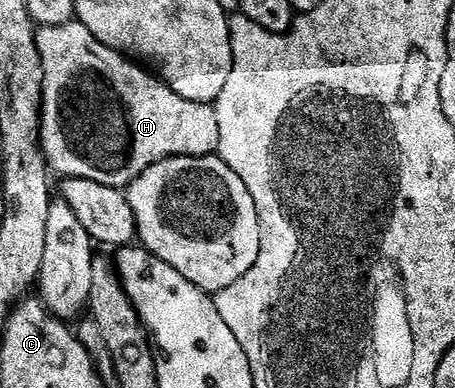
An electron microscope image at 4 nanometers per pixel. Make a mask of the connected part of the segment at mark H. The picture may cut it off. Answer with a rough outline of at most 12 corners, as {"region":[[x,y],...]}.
{"region":[[78,20],[37,30],[42,152],[125,190],[217,154],[184,99]]}

